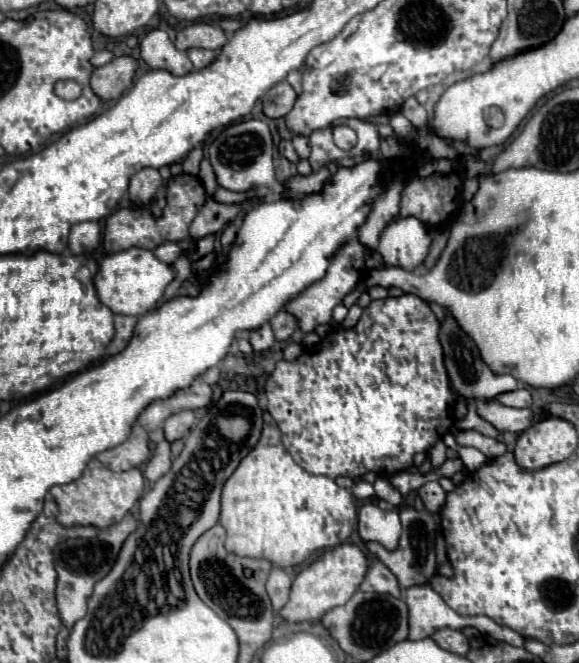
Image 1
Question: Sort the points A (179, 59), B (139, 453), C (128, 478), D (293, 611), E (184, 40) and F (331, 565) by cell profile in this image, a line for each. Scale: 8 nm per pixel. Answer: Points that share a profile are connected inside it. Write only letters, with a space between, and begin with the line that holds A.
A
B
C
D F
E

